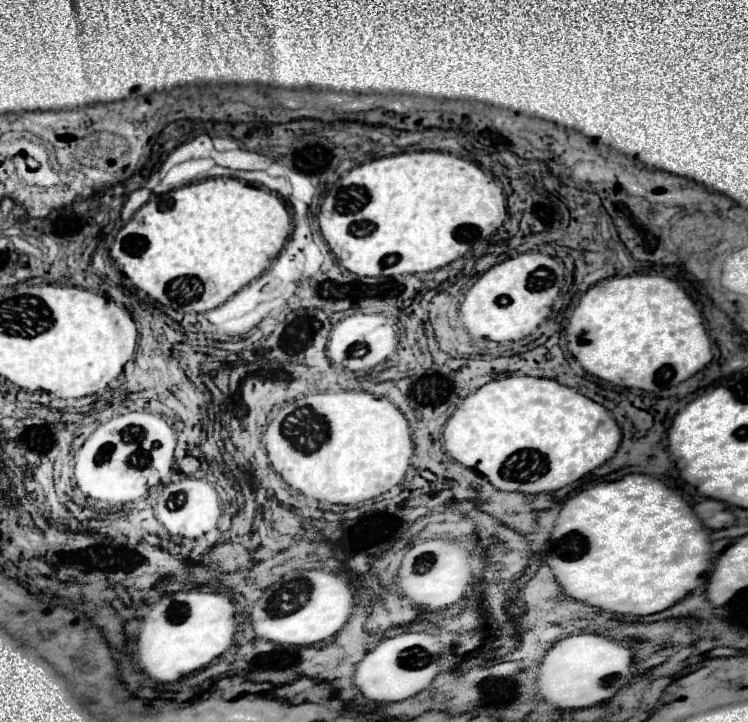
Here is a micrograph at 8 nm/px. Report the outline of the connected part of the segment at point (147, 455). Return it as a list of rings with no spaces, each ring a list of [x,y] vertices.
[[[128,412],[100,424],[76,454],[76,484],[92,500],[124,506],[172,474],[176,434],[160,414]]]

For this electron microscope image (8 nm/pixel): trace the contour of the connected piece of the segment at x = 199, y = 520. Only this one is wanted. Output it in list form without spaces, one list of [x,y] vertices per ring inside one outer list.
[[[184,478],[182,482],[168,484],[156,500],[156,518],[158,522],[174,536],[184,538],[198,538],[204,536],[208,530],[214,530],[218,518],[222,514],[218,492],[202,478]]]

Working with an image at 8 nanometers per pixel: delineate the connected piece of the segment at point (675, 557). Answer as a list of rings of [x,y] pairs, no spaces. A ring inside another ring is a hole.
[[[628,474],[616,482],[602,482],[602,484],[596,484],[588,490],[582,490],[580,494],[572,496],[560,510],[558,514],[558,520],[556,520],[556,526],[554,526],[554,532],[552,532],[552,556],[554,558],[546,558],[546,564],[554,570],[554,576],[558,580],[558,584],[562,586],[562,590],[574,598],[574,600],[580,600],[584,604],[590,604],[590,606],[596,606],[596,608],[602,608],[606,612],[614,612],[614,614],[632,614],[632,616],[646,616],[646,614],[656,614],[656,612],[662,612],[670,606],[674,606],[676,602],[680,602],[684,596],[688,596],[694,588],[698,588],[700,584],[700,578],[702,574],[708,570],[710,566],[710,546],[712,546],[712,540],[710,540],[710,530],[702,524],[702,520],[694,514],[694,510],[690,508],[690,504],[676,492],[672,490],[670,486],[666,486],[662,480],[658,478],[652,478],[652,476],[646,474]]]

